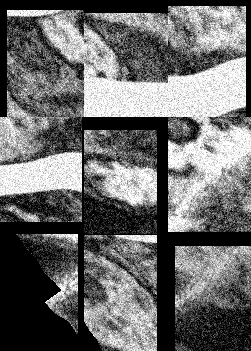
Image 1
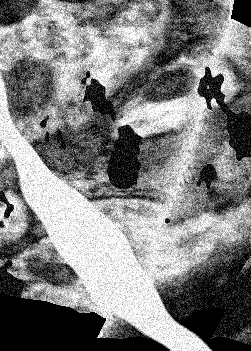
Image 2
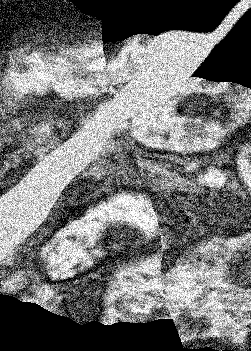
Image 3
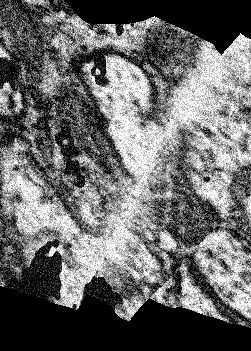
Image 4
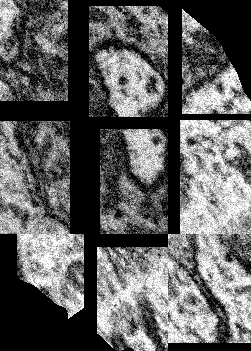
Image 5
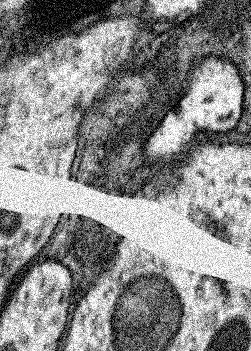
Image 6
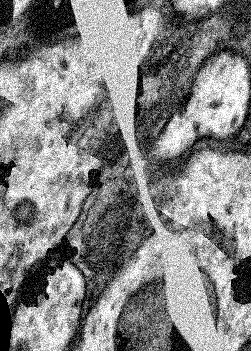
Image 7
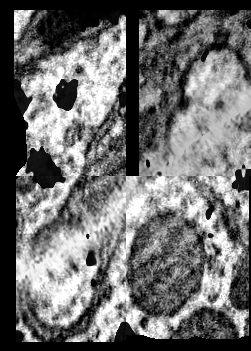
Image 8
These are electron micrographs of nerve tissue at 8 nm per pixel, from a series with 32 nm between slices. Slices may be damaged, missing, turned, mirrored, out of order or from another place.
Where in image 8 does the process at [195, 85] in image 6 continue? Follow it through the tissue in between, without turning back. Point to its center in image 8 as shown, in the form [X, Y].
[218, 93]

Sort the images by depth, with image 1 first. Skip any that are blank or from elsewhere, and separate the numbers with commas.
1, 2, 3, 4, 5, 6, 7, 8

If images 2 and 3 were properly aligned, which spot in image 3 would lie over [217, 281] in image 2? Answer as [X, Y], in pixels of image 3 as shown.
[41, 21]

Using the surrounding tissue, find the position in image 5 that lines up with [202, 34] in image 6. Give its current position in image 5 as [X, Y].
[45, 20]

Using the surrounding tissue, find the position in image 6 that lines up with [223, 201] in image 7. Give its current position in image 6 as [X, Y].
[215, 192]

